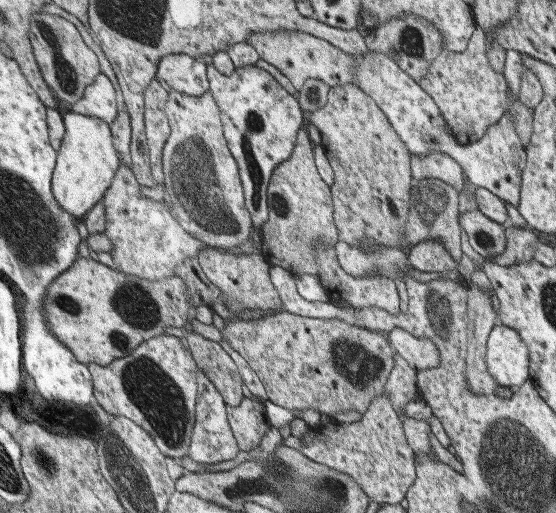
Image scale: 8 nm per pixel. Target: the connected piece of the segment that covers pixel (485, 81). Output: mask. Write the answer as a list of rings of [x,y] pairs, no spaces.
[[[476,27],[468,40],[467,48],[460,53],[442,49],[429,63],[420,85],[436,100],[440,113],[452,129],[452,135],[461,143],[472,144],[480,140],[492,125],[499,124],[504,116],[512,115],[514,133],[523,147],[531,140],[533,126],[533,110],[526,108],[518,101],[515,93],[511,93],[507,78],[494,70],[485,53],[485,31]]]

